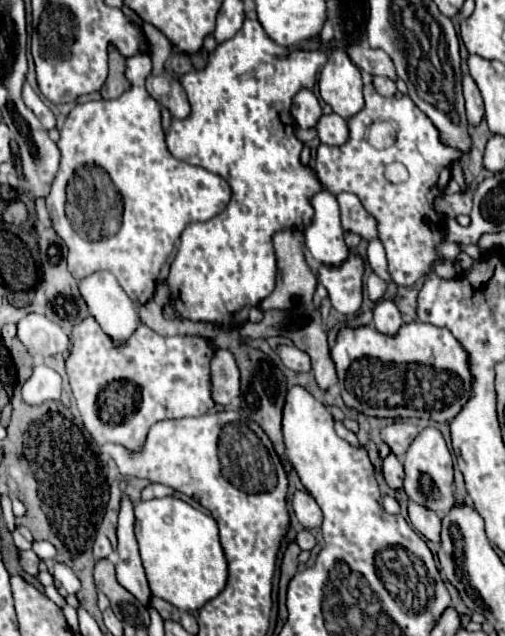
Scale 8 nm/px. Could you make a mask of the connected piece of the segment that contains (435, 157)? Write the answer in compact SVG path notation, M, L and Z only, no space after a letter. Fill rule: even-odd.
M366 83L364 101L364 107L348 119L348 141L340 147L320 145L312 169L326 191L334 195L350 191L360 197L364 209L378 221L378 237L386 249L392 281L402 287L414 287L416 281L426 275L438 259L434 245L444 237L444 219L434 211L432 201L444 193L450 181L450 165L462 153L442 141L442 133L434 129L430 117L426 117L410 97L382 97L376 93L372 83ZM374 121L396 123L396 143L392 147L376 149L370 145L368 129ZM396 161L404 163L410 173L408 179L398 185L384 177L386 167Z

